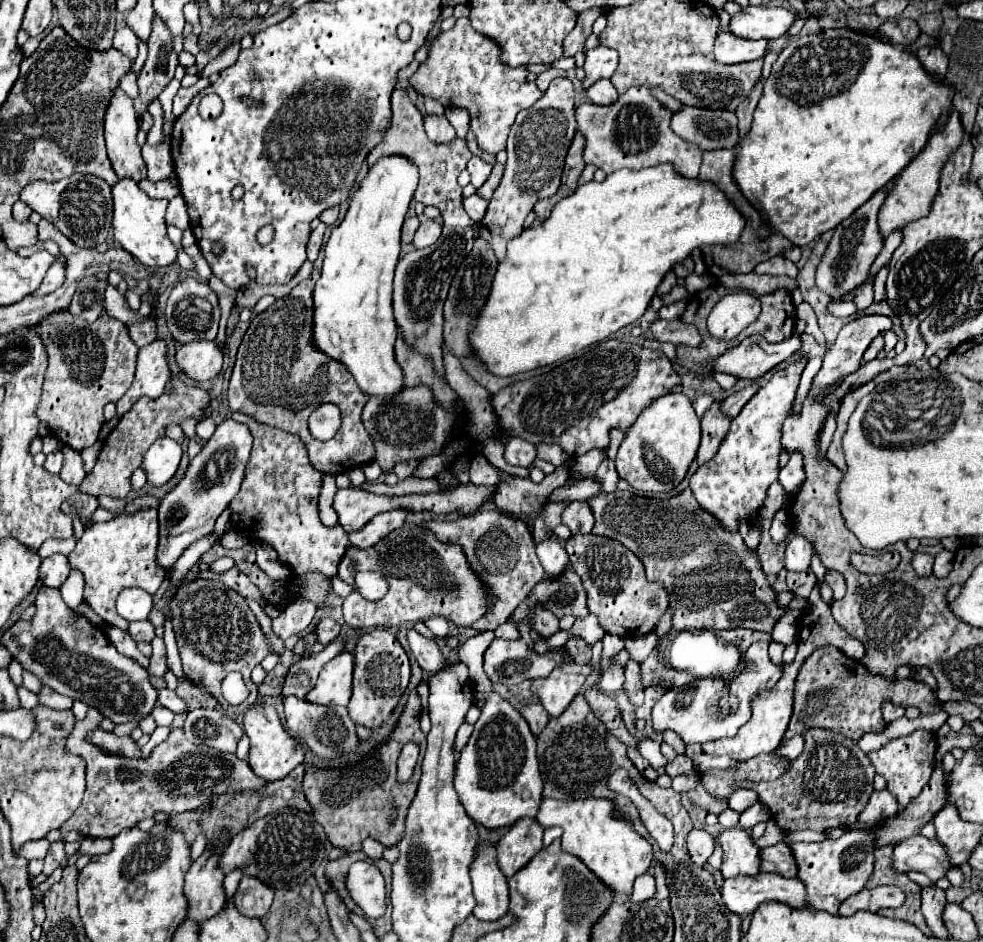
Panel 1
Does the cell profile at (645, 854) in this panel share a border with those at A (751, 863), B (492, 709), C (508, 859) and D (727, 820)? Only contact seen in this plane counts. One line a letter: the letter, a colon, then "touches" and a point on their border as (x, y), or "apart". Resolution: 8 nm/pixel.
A: apart
B: touches (539, 809)
C: touches (540, 824)
D: apart

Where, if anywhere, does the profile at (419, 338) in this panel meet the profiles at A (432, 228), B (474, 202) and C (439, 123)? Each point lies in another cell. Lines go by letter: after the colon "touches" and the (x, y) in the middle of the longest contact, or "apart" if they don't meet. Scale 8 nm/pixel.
A: touches (436, 240)
B: touches (466, 212)
C: touches (429, 138)

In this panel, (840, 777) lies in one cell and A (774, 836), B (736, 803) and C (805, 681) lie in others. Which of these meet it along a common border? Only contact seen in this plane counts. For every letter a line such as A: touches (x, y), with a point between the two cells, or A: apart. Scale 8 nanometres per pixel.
A: touches (777, 825)
B: touches (751, 790)
C: touches (831, 730)

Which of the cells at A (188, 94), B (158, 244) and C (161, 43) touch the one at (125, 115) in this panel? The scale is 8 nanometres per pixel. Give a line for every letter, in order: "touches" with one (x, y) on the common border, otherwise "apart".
A: apart
B: touches (129, 178)
C: touches (135, 108)

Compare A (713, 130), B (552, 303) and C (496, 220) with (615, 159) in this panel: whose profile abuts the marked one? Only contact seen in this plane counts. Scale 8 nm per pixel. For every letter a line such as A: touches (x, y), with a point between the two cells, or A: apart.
A: touches (681, 136)
B: touches (654, 166)
C: touches (575, 119)

